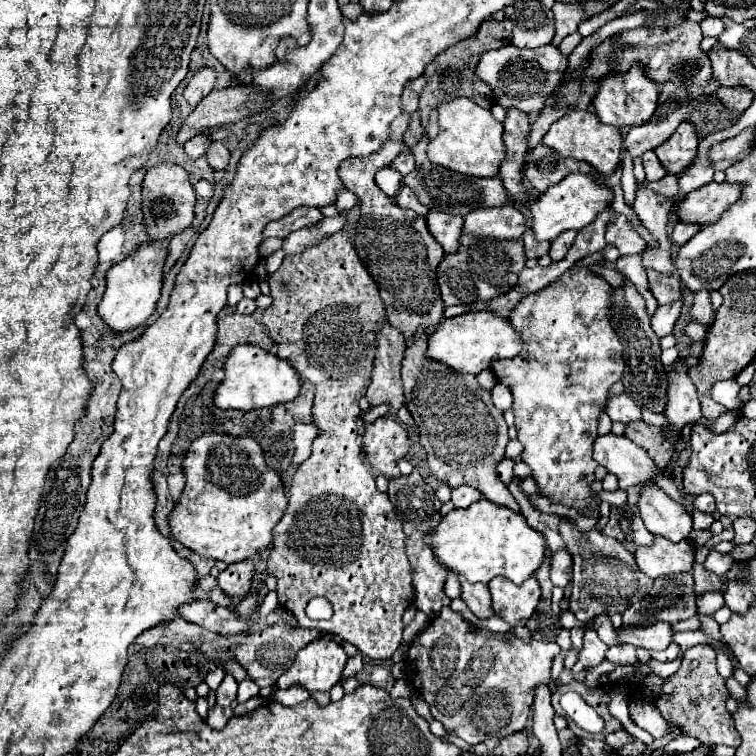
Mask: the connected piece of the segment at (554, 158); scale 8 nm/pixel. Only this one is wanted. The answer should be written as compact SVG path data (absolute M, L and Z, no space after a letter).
M539 143L531 151L531 159L525 165L525 177L531 183L531 187L535 187L539 193L547 191L551 185L557 185L563 177L567 177L569 173L575 173L575 171L591 173L591 175L599 177L589 163L577 161L577 159L565 159L543 143Z

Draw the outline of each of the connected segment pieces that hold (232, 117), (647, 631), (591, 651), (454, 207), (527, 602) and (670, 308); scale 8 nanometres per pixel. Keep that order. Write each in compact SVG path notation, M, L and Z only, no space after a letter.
M245 87L213 89L183 121L177 133L177 143L183 145L185 141L199 135L203 129L245 119L247 115L243 115L243 99L247 99Z
M659 621L651 627L639 627L639 629L637 627L617 629L621 643L633 643L645 649L655 649L655 651L667 649L673 643L673 633L675 633L673 627L665 621Z
M585 631L585 637L583 637L583 649L581 649L581 655L577 659L577 663L573 665L573 673L585 669L585 667L595 667L599 665L603 659L605 659L605 653L607 653L609 645L605 645L599 637L597 637L597 631Z
M427 133L423 135L423 139L411 149L411 153L415 155L417 167L413 173L403 177L403 183L409 185L417 199L431 211L443 211L449 215L465 215L473 209L479 207L503 207L507 203L507 191L503 187L503 181L499 177L489 177L489 179L479 179L479 177L467 177L461 173L455 173L447 167L435 165L429 161L427 157L427 145L429 145L429 137Z
M493 577L489 583L491 597L493 597L493 611L501 615L519 635L521 639L531 639L525 625L521 625L523 619L529 619L541 599L541 589L535 577L527 579L521 585L511 583L505 577Z
M673 301L655 311L655 315L651 317L651 325L653 325L653 331L657 333L657 337L665 337L673 331L673 325L681 313L681 305L683 305L681 301Z

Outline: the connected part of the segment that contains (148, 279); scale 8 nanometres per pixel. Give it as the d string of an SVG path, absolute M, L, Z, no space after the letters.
M167 239L159 243L151 243L151 241L143 243L137 247L133 255L129 255L127 259L123 259L121 263L117 263L107 271L107 289L101 303L97 305L97 313L115 333L131 331L143 325L147 317L153 313L161 293L161 281L163 281L161 269L167 257L167 247L169 247Z

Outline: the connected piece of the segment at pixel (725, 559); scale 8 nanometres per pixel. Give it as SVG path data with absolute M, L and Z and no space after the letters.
M715 549L709 553L707 561L705 561L705 569L715 573L715 575L723 575L727 571L727 567L733 563L733 557L727 553L717 553Z

